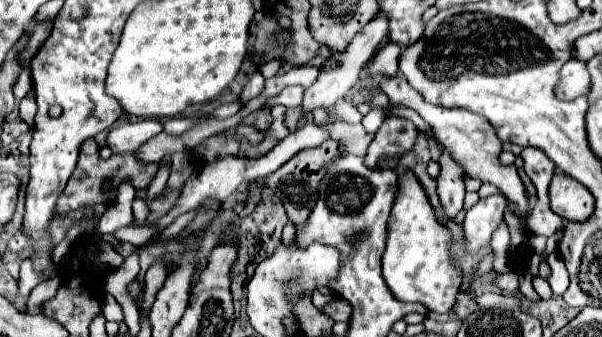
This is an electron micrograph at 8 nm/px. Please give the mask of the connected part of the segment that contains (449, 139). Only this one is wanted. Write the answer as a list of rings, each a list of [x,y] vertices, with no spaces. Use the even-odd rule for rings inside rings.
[[[396,75],[392,79],[380,79],[380,87],[388,95],[390,105],[402,105],[402,107],[414,109],[428,123],[434,137],[446,147],[446,151],[452,155],[452,159],[460,165],[464,163],[464,171],[470,177],[480,179],[482,183],[496,185],[510,201],[514,201],[518,205],[516,215],[522,219],[522,223],[526,223],[526,207],[528,207],[526,189],[524,189],[522,179],[518,177],[518,171],[514,165],[510,165],[510,167],[500,165],[498,153],[502,151],[502,143],[496,139],[492,125],[484,117],[470,113],[470,111],[464,111],[464,109],[448,109],[448,107],[436,107],[436,105],[426,103],[422,99],[422,95],[418,91],[414,91],[402,75]]]

